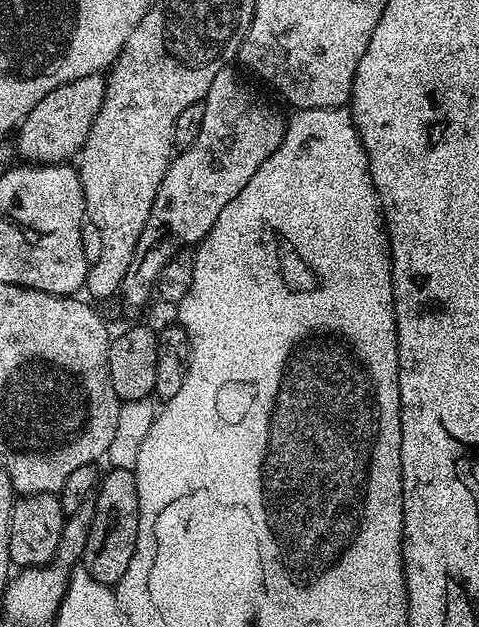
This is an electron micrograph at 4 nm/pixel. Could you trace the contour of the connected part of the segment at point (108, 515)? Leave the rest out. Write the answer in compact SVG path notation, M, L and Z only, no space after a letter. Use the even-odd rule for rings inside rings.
M111 468L104 471L93 503L93 522L89 538L85 542L81 566L93 578L97 578L97 582L114 586L118 584L121 574L125 574L125 566L129 566L129 558L133 558L137 542L139 503L134 471L129 468Z

